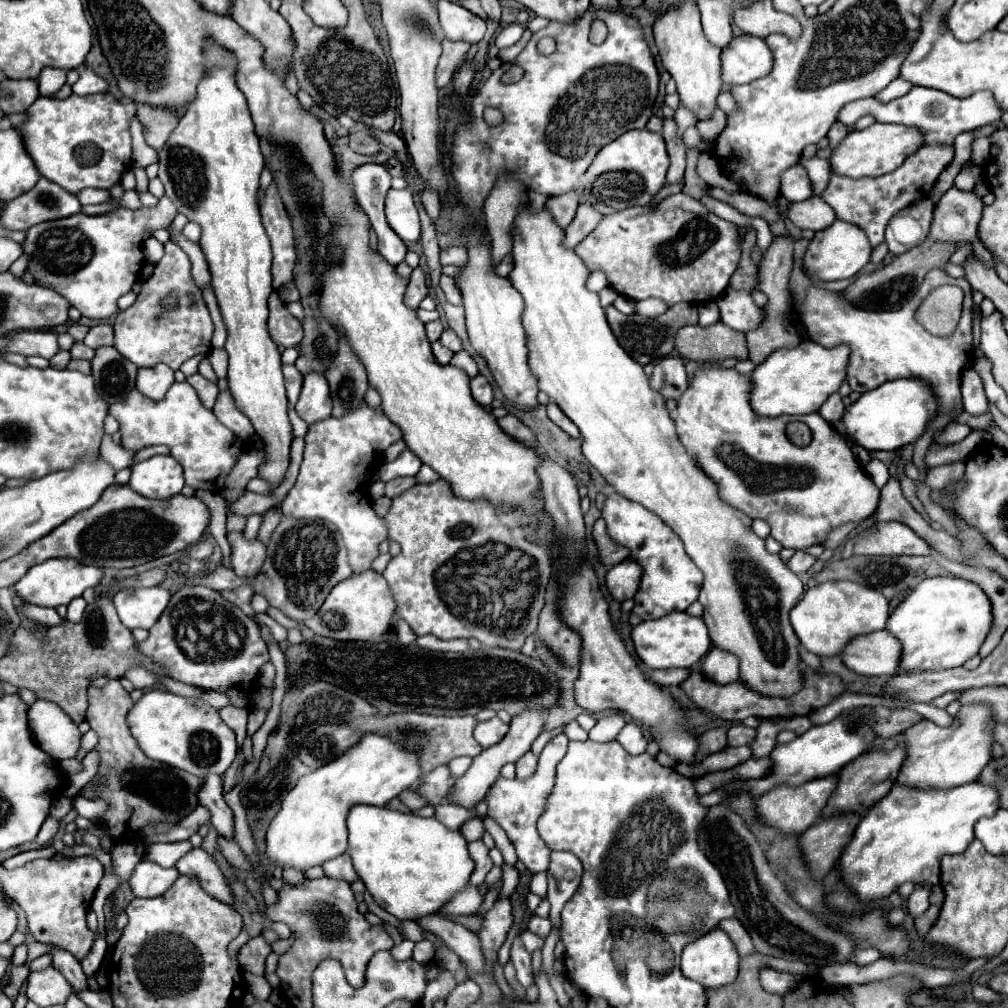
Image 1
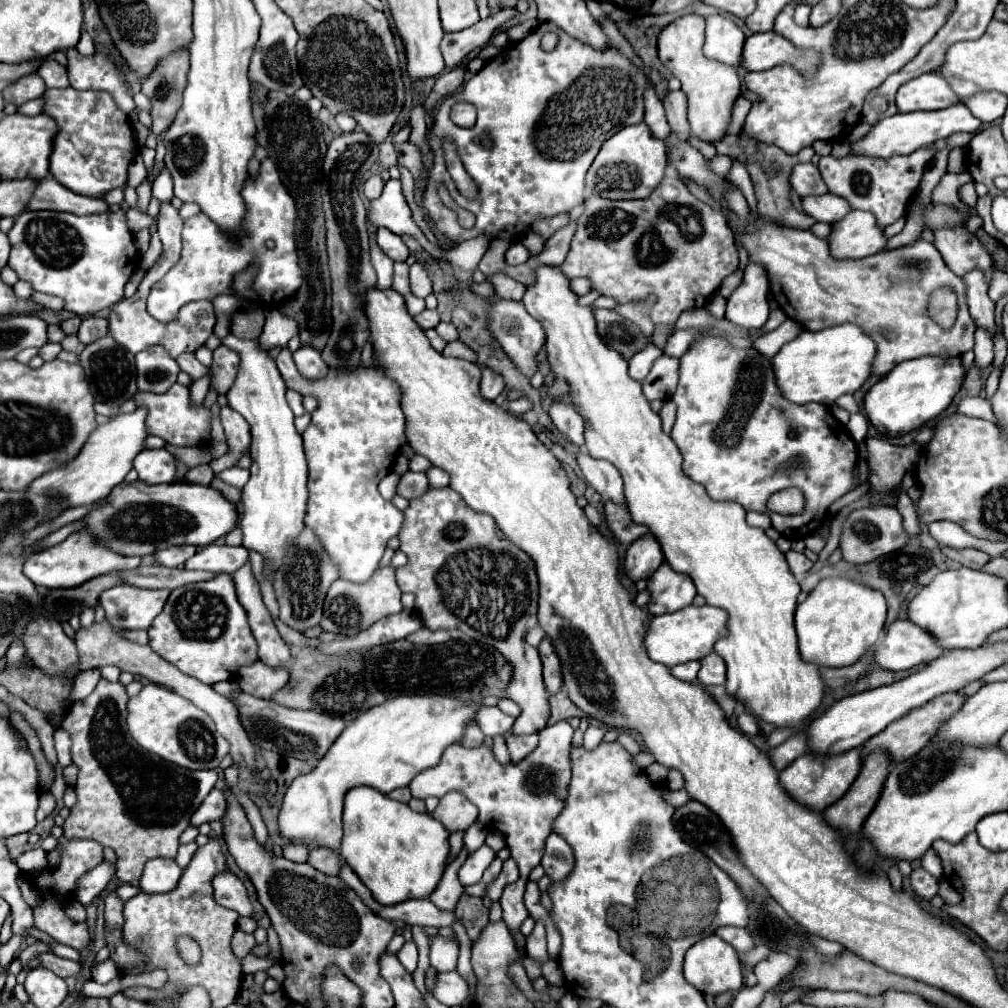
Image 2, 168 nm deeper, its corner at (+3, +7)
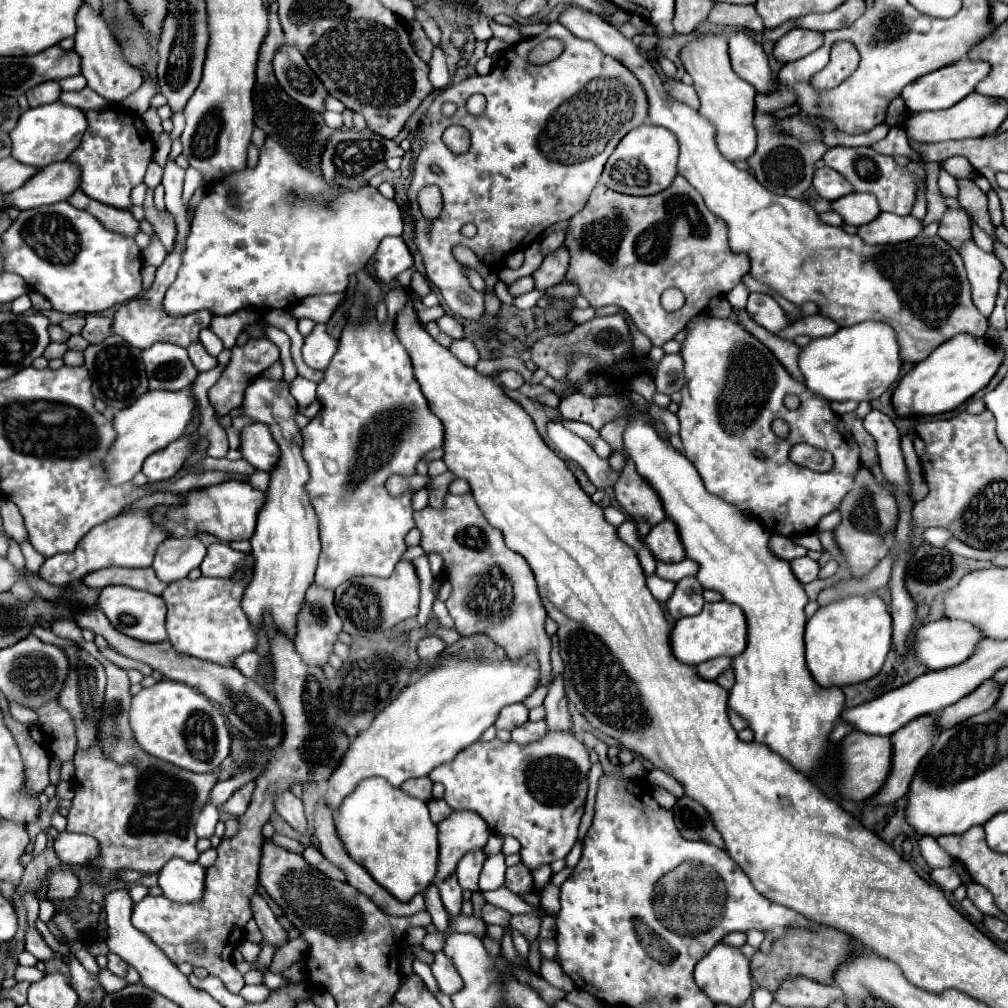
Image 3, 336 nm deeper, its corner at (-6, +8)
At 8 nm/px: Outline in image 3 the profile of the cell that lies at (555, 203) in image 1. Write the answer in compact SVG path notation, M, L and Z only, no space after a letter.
M556 230L556 232L548 234L548 236L540 242L540 246L542 246L542 254L546 256L546 254L554 252L556 248L560 248L560 246L564 244L564 238L566 238L566 230Z

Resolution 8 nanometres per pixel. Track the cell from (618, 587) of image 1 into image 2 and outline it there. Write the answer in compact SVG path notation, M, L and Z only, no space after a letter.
M645 535L629 545L625 555L625 573L633 581L639 581L639 579L651 577L663 561L665 561L665 555L661 551L659 541L653 535Z

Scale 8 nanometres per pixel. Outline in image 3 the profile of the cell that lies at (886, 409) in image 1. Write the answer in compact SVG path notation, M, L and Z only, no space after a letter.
M958 334L952 340L948 340L946 344L938 346L926 360L914 364L912 370L900 378L900 382L892 394L894 412L898 416L906 418L906 416L936 416L936 414L956 410L960 404L964 404L970 396L974 396L978 390L982 390L990 382L990 378L996 374L996 370L1002 362L1002 358L1004 358L1002 350L998 346L992 346L986 338L974 338L974 336Z

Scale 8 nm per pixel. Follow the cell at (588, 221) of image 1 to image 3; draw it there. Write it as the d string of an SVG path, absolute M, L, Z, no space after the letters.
M560 246L550 256L546 256L544 262L540 264L540 268L532 274L532 278L536 282L536 290L544 292L546 288L560 284L564 280L568 262L570 262L570 252L566 252L566 246Z

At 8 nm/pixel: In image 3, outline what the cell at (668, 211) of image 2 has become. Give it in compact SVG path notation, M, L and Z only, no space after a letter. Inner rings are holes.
M680 174L674 178L670 188L652 196L618 194L604 184L596 184L586 206L570 220L564 244L570 250L566 282L578 284L580 294L590 302L592 308L608 304L624 308L634 318L638 330L646 334L654 346L662 346L672 340L688 324L688 320L708 308L714 296L728 294L750 270L750 258L730 248L726 222L706 208L702 196L698 196L690 182ZM672 286L684 292L686 304L676 312L666 312L660 306L660 294Z

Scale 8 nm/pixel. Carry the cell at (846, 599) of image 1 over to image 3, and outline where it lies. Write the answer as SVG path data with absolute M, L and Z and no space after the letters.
M846 596L820 606L806 622L806 662L820 686L844 686L876 676L892 644L892 618L878 596Z

